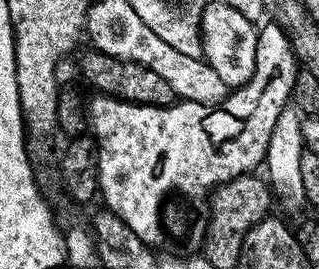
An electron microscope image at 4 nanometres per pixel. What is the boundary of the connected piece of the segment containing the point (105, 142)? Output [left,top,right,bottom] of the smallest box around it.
[88,23,300,251]

